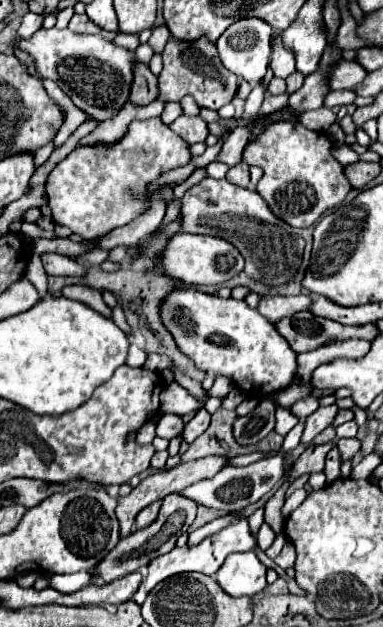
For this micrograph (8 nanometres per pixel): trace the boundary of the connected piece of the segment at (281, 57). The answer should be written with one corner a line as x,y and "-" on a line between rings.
278,33
278,39
276,39
272,45
274,45
274,47
272,47
272,63
270,63
270,67
272,67
272,71
274,71
274,77
286,79
290,73
296,71
294,55
292,55
292,51
284,45
282,33

